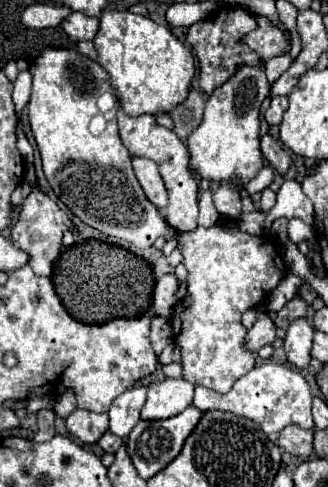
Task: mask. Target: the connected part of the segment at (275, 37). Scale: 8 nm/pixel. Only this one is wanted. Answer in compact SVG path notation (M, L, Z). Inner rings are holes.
M255 16L255 30L245 34L239 42L247 44L261 60L261 64L265 64L269 58L287 54L291 50L289 44L289 34L283 32L281 28L277 28L269 18L265 16Z

